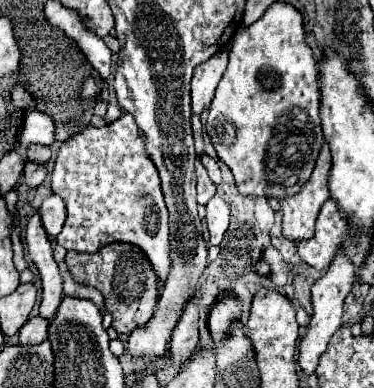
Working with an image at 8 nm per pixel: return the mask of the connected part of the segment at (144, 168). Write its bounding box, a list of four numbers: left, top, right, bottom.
[51,114,171,294]

